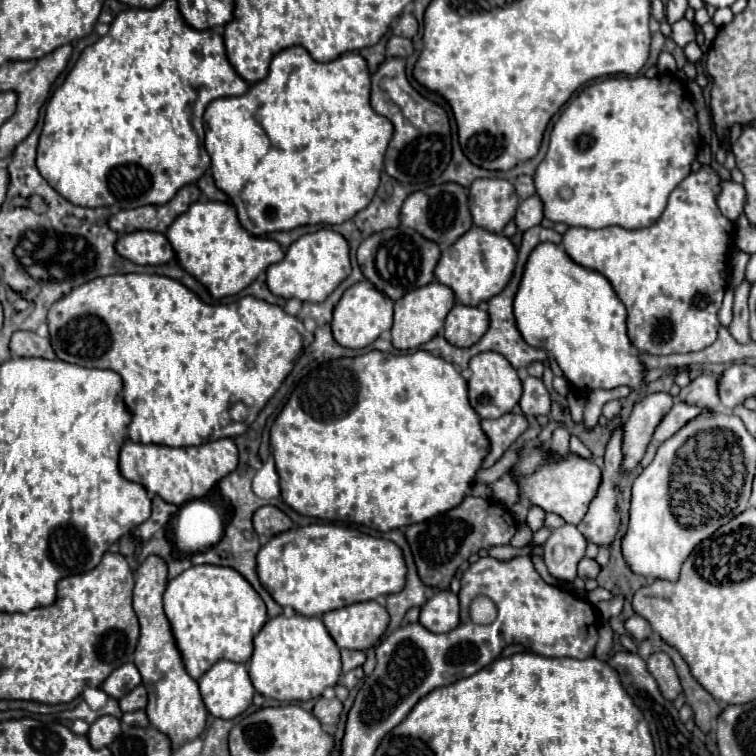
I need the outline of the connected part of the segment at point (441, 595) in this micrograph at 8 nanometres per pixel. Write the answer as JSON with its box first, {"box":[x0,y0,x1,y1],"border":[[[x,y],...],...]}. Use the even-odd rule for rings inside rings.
{"box":[420,590,460,632],"border":[[[450,590],[436,592],[420,608],[420,624],[430,632],[450,632],[460,624],[458,596]]]}

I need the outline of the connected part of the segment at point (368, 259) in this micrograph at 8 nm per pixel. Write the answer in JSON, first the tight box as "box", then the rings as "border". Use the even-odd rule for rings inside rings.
{"box":[358,226,440,300],"border":[[[406,226],[388,228],[382,230],[380,234],[372,234],[358,248],[358,264],[362,274],[392,300],[398,300],[406,292],[430,284],[438,260],[440,260],[438,244]]]}

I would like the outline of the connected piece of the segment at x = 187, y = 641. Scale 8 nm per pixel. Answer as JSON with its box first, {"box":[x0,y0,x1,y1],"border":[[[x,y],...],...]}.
{"box":[164,564,268,680],"border":[[[214,564],[192,566],[170,580],[164,592],[164,610],[184,656],[186,670],[194,680],[218,660],[248,662],[254,652],[254,636],[268,620],[266,604],[250,582],[234,568]]]}

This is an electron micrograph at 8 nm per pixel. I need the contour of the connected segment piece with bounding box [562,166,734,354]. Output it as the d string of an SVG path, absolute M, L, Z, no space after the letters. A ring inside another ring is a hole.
M702 166L684 178L668 198L668 206L648 230L624 230L618 226L590 230L568 228L562 238L564 250L570 258L586 268L592 268L608 278L614 292L628 310L628 336L632 344L650 354L674 354L674 352L698 352L716 340L720 322L718 310L728 284L728 254L734 234L734 224L728 222L718 210L716 196L720 192L720 176L714 168Z

